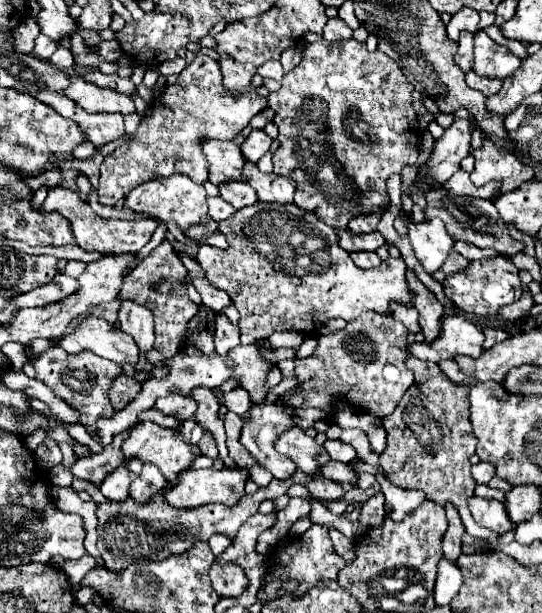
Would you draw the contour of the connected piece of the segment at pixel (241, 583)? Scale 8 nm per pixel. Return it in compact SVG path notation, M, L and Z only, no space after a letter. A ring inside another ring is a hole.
M215 564L215 566L211 566L209 578L211 578L213 588L219 596L241 596L249 586L245 572L235 564L229 564L229 566Z

